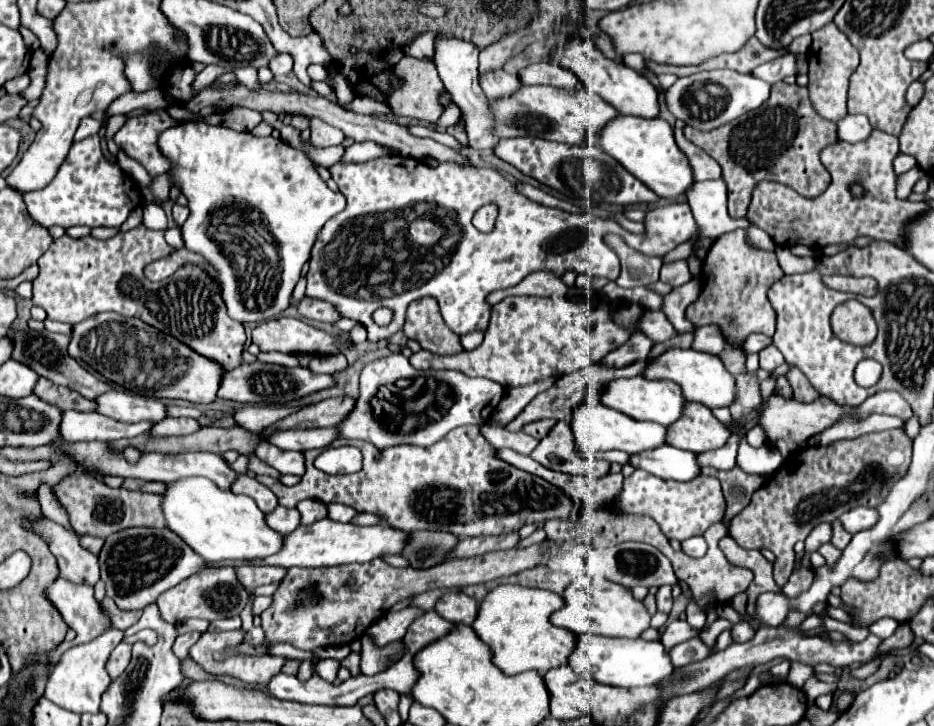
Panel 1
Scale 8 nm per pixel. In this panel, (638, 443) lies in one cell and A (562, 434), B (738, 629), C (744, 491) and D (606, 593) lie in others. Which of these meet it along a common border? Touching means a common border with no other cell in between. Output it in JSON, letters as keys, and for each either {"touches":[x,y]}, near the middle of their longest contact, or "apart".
{"A":{"touches":[573,436]},"B":"apart","C":"apart","D":"apart"}

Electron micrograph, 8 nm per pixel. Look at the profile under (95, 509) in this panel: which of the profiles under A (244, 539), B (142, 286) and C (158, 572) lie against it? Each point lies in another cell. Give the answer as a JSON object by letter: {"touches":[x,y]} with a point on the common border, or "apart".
{"A":{"touches":[163,511]},"B":"apart","C":{"touches":[136,526]}}

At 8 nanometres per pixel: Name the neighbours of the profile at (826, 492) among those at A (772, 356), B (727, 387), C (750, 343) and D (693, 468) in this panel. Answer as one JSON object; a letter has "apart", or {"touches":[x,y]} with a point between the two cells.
{"A":"apart","B":"apart","C":"apart","D":"apart"}

